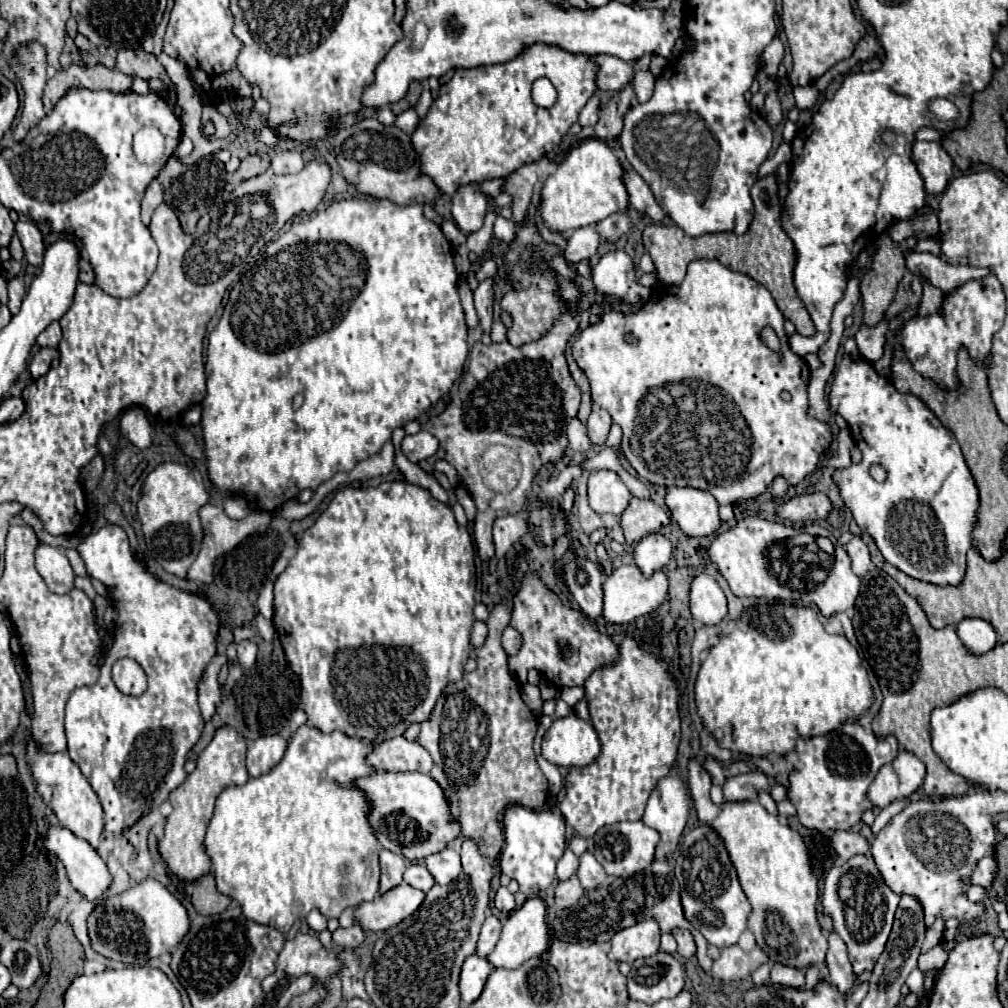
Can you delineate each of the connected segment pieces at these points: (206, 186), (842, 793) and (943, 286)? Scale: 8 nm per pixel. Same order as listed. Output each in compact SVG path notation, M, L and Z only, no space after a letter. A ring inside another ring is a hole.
M205 156L193 166L183 166L175 158L171 158L165 164L165 168L161 170L161 174L157 176L157 180L161 182L163 192L165 192L165 204L177 214L185 234L193 234L197 220L205 212L209 212L215 206L215 202L221 200L223 186L225 186L225 174L227 172L225 172L223 162L219 162L215 156Z
M843 722L839 728L825 736L797 738L795 752L801 768L791 770L787 798L797 810L797 818L805 828L819 832L827 830L849 830L861 820L861 812L873 808L867 800L867 788L875 778L875 772L883 764L889 764L897 756L897 740L877 738L865 732L859 722ZM883 744L883 754L879 746Z
M911 252L907 256L907 268L911 272L917 272L927 278L929 284L939 288L945 296L955 292L959 286L963 286L969 280L987 276L987 268L971 268L971 266L951 266L939 256L933 254L917 254Z

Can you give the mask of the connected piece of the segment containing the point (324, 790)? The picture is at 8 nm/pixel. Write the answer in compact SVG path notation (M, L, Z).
M301 726L291 738L283 760L269 774L251 778L243 786L225 788L219 794L203 844L211 858L217 890L237 902L245 918L273 926L287 936L293 922L305 920L313 908L325 918L339 918L347 906L377 896L379 842L367 824L367 800L363 792L351 786L353 778L375 772L375 768L363 764L363 756L371 748L371 744L341 732L323 734L317 728Z

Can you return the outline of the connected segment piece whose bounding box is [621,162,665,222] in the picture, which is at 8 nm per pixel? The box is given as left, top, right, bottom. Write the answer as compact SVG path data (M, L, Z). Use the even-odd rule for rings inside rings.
M621 162L621 166L623 166L623 184L625 184L627 194L629 194L629 204L635 210L645 212L647 216L651 216L653 222L661 222L665 212L657 204L657 200L651 194L649 186L643 182L643 178L627 162Z

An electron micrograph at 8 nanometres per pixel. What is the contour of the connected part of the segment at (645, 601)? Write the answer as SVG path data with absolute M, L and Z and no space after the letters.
M627 564L613 570L613 574L609 574L607 578L603 578L601 588L603 588L603 620L609 624L625 624L661 606L661 602L667 596L667 574L655 572L655 576L643 578L639 576L639 568L635 568L635 564Z

